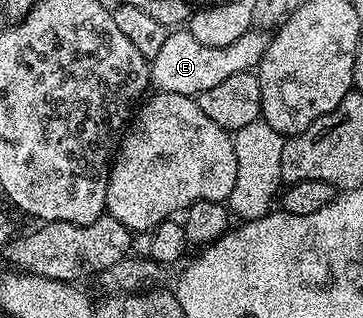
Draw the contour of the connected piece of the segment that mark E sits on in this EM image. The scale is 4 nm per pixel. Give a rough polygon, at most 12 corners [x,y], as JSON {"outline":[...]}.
{"outline":[[170,31],[150,61],[159,93],[198,98],[257,70],[271,34],[225,47]]}

